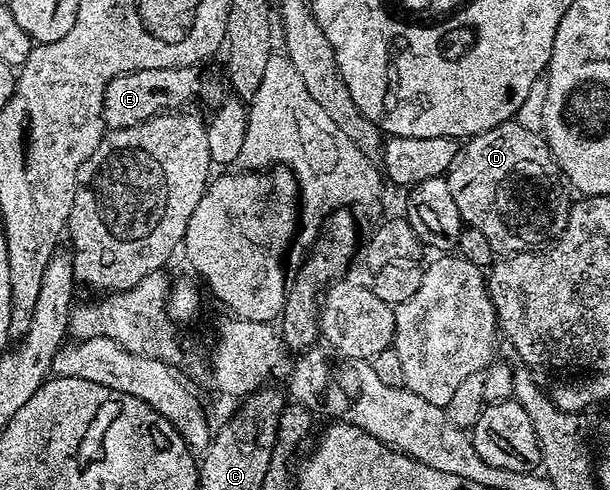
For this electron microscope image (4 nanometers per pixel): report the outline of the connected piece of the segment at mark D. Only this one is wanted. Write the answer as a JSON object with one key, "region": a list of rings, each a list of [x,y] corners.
{"region":[[[515,120],[499,124],[482,134],[474,134],[458,149],[444,179],[447,188],[451,188],[451,197],[455,199],[455,208],[459,208],[462,223],[479,228],[497,256],[546,249],[557,241],[569,219],[571,197],[565,175],[557,167],[544,137],[535,131],[527,131]]]}

